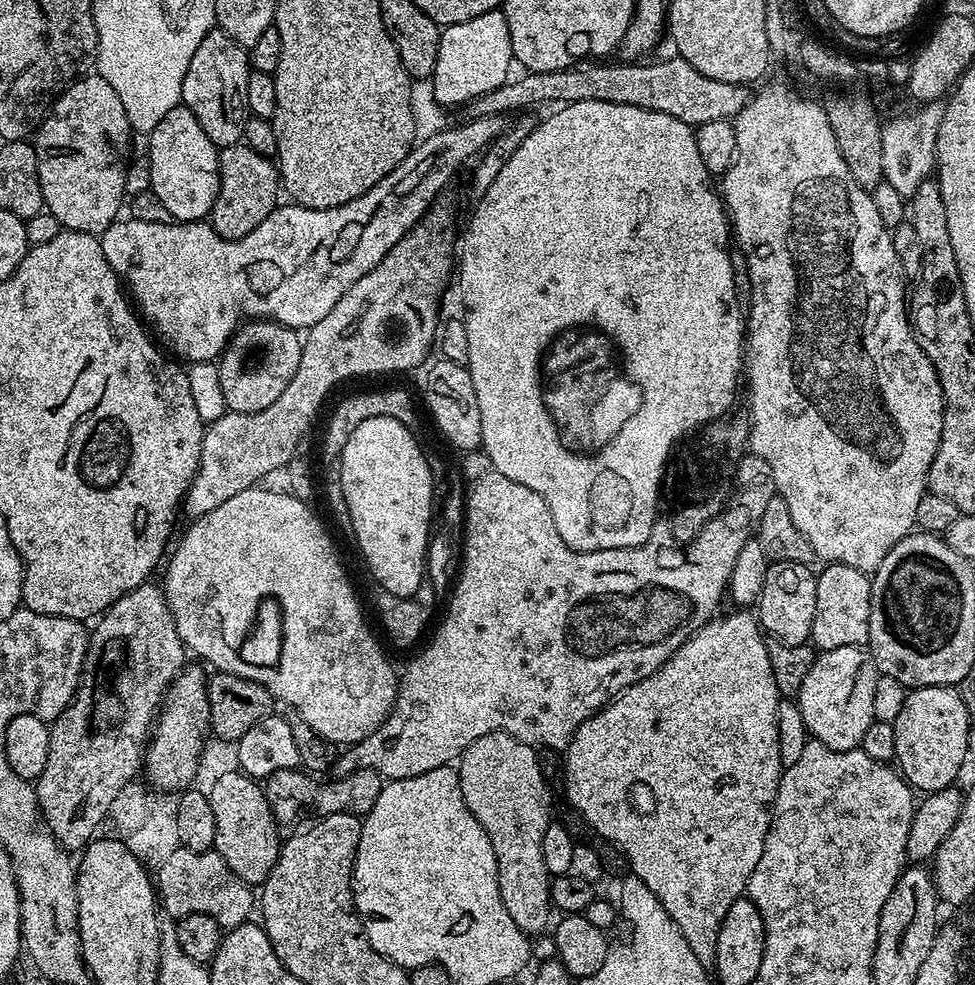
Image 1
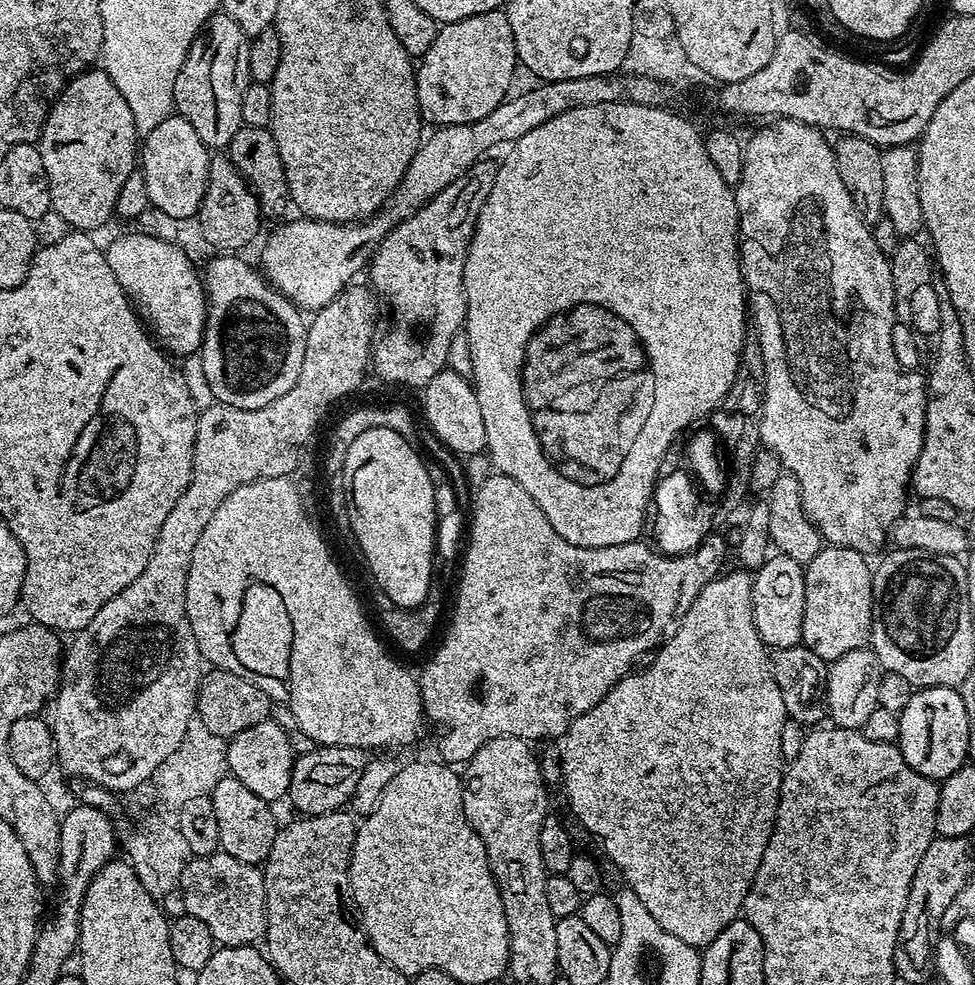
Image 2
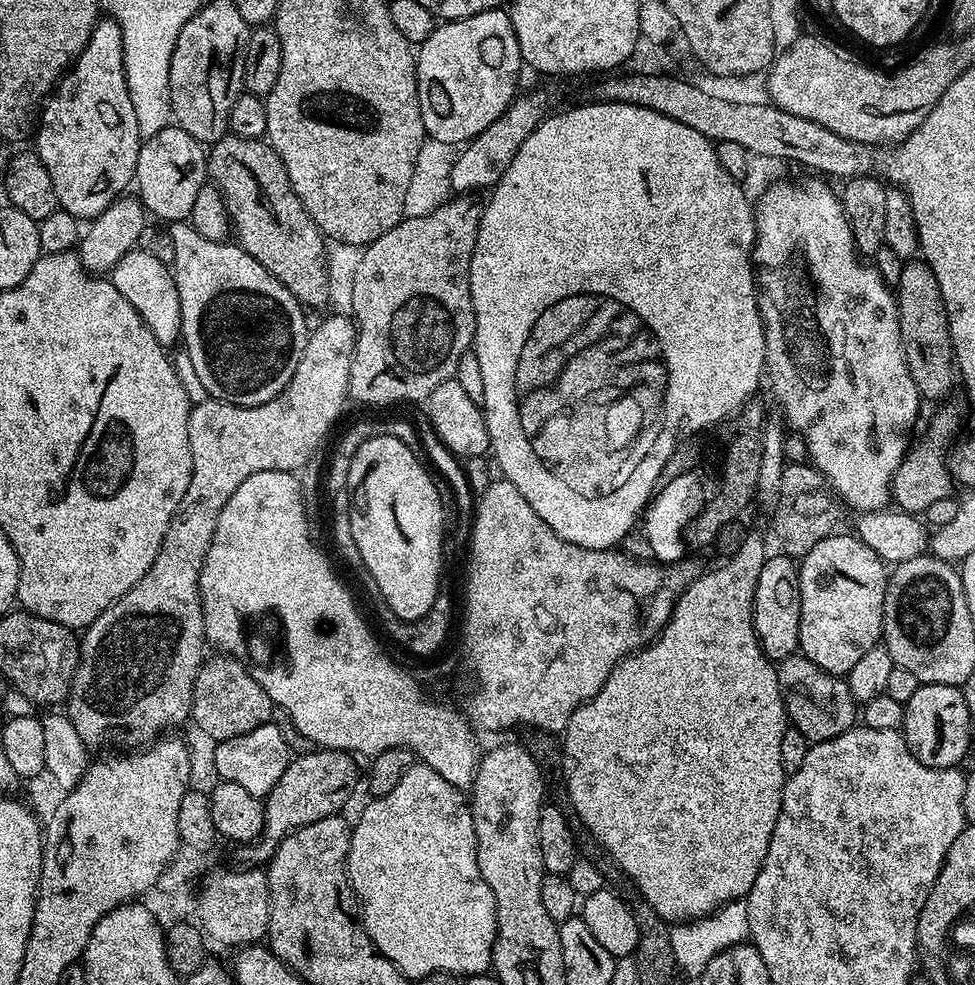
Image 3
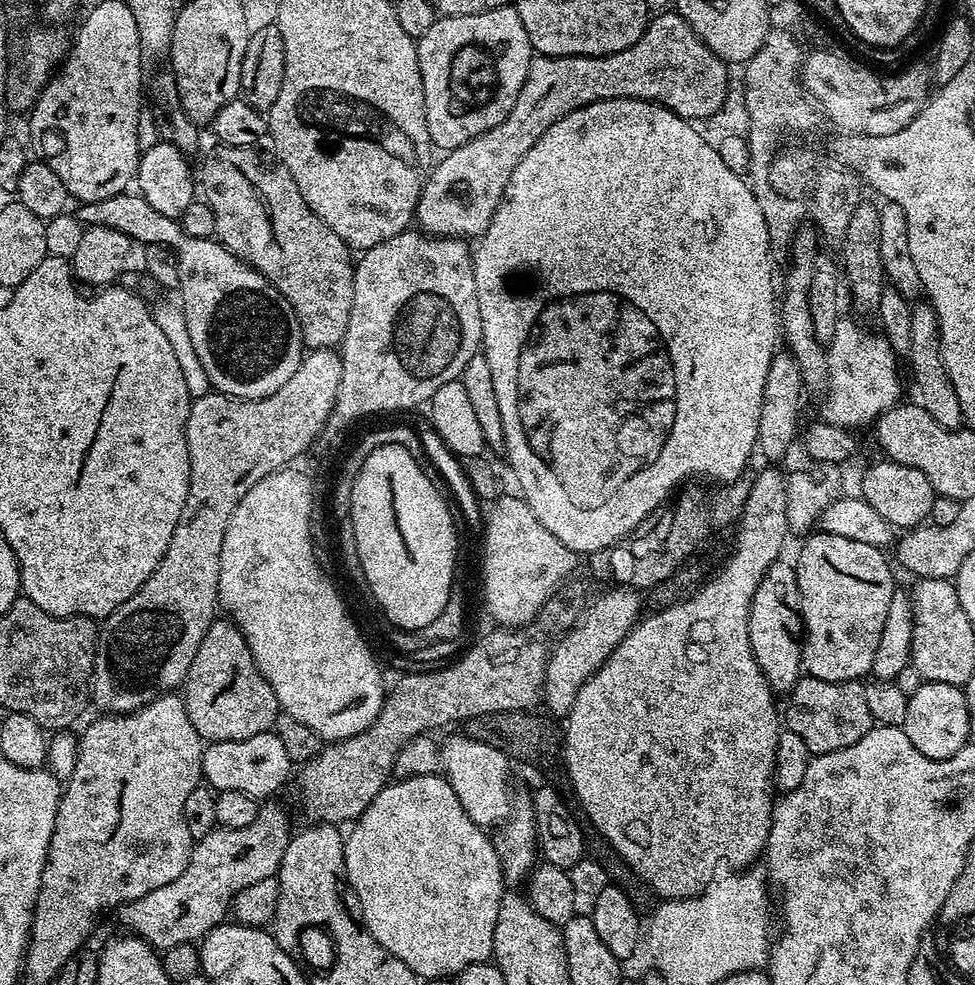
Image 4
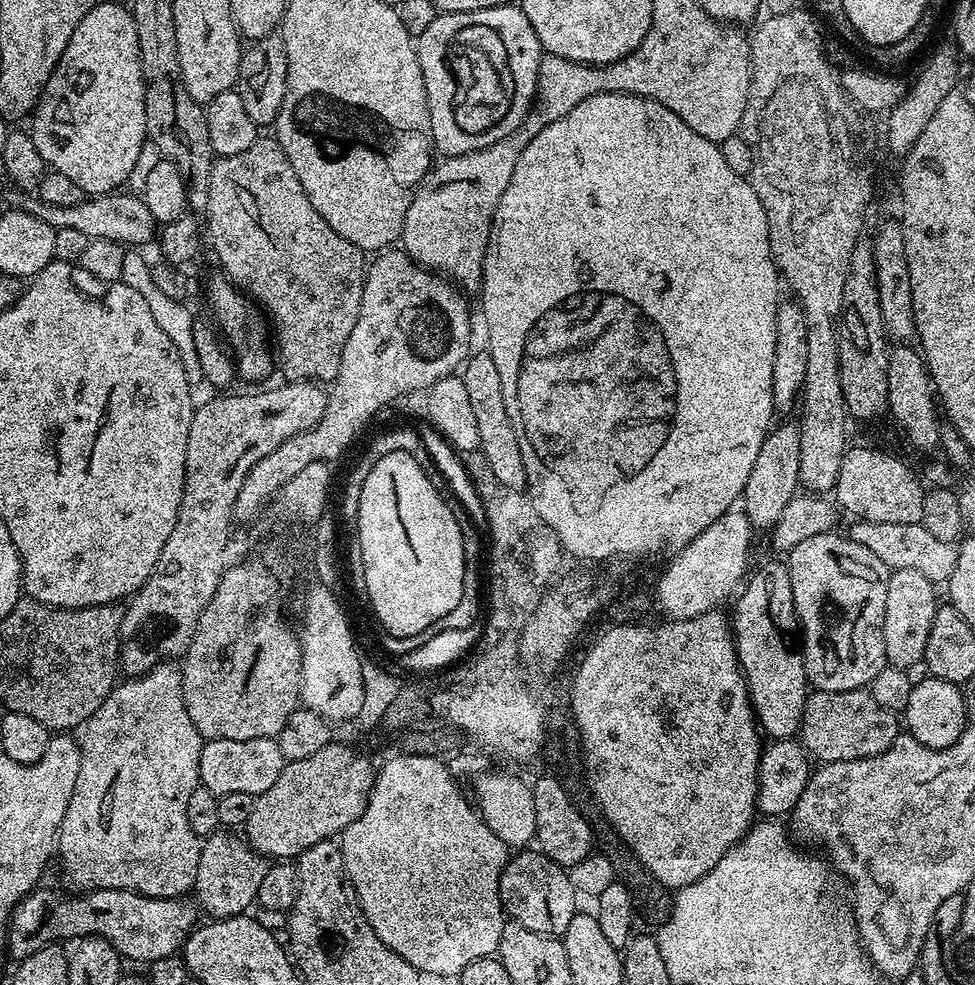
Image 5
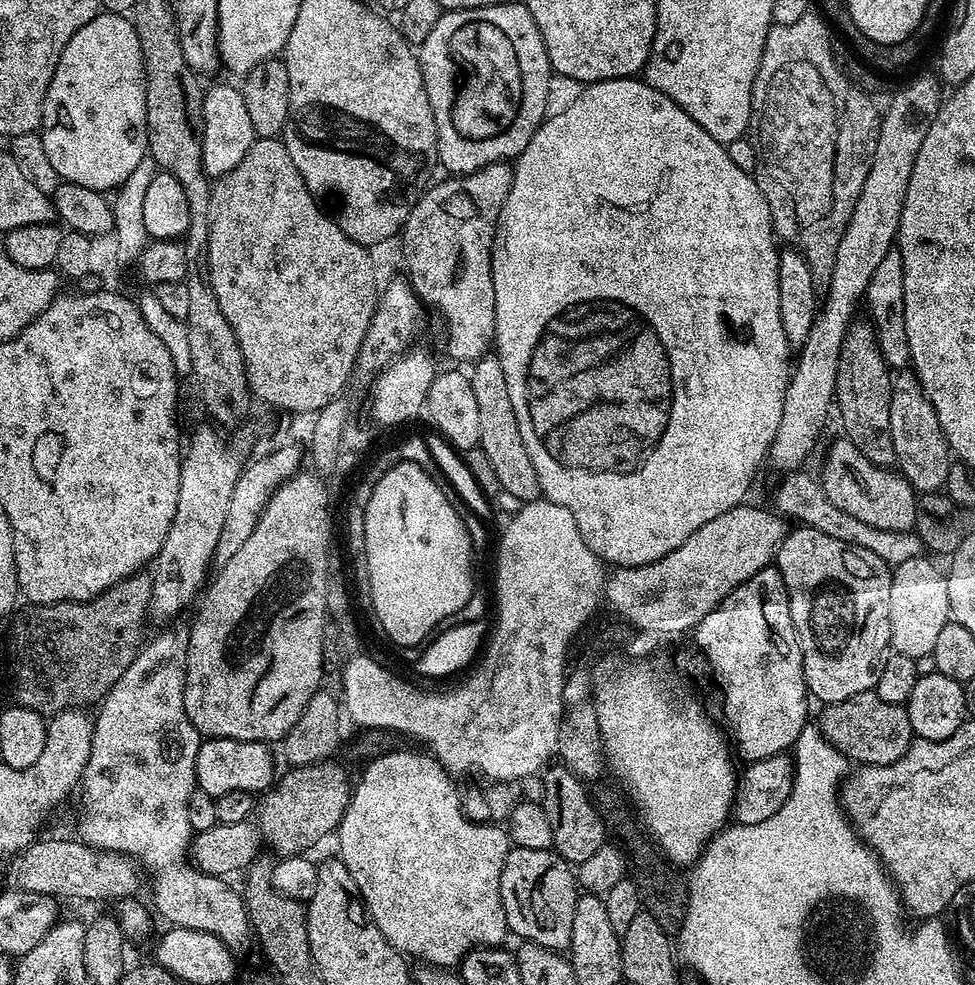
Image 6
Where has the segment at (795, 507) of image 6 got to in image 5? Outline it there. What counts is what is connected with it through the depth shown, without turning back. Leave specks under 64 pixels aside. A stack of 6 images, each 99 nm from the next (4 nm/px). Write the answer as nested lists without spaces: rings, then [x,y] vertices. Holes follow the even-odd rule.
[[[856,520],[846,529],[848,539],[858,542],[858,546],[866,546],[870,554],[882,558],[889,570],[915,570],[922,574],[933,584],[940,586],[947,582],[954,574],[956,565],[957,545],[950,541],[939,541],[926,530],[922,523],[910,522],[870,522],[869,520]]]

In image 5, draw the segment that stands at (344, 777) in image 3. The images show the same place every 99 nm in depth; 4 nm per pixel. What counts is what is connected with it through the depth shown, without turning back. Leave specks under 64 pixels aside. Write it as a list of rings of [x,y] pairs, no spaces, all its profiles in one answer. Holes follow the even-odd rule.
[[[218,830],[203,841],[198,874],[195,875],[193,897],[213,919],[247,913],[256,901],[257,892],[270,867],[269,857],[253,850],[243,835]],[[43,888],[35,889],[24,896],[23,899],[16,904],[14,911],[12,911],[11,918],[8,922],[8,946],[7,953],[12,954],[15,961],[21,961],[30,957],[31,954],[37,953],[38,950],[45,947],[49,943],[65,942],[68,938],[74,938],[73,940],[84,939],[85,936],[100,936],[106,938],[112,946],[121,954],[123,959],[134,960],[136,962],[142,962],[142,964],[149,964],[154,961],[158,961],[160,958],[166,958],[168,956],[175,955],[182,947],[185,937],[195,927],[196,921],[194,921],[194,910],[190,906],[183,906],[184,902],[177,899],[158,899],[153,896],[140,895],[134,891],[122,890],[121,888],[98,888],[92,892],[87,892],[82,895],[67,894],[64,896],[60,892],[54,892],[52,890],[42,890]]]

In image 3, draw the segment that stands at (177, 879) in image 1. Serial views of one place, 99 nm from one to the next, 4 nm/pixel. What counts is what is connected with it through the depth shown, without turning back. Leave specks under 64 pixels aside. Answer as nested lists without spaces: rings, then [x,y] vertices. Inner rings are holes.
[[[240,866],[229,872],[216,872],[204,884],[198,900],[198,924],[220,944],[247,946],[263,941],[270,922],[268,873],[256,866]]]

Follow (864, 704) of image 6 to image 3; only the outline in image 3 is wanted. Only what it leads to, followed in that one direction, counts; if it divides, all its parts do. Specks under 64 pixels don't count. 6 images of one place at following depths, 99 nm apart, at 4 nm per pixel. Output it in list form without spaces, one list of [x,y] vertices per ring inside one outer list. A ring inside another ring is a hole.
[[[793,654],[779,661],[776,673],[787,719],[791,727],[798,729],[810,742],[838,738],[838,734],[857,727],[858,701],[850,694],[845,677],[814,666],[814,662],[802,654]]]

